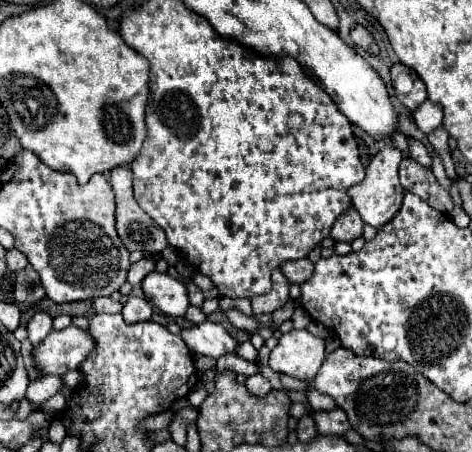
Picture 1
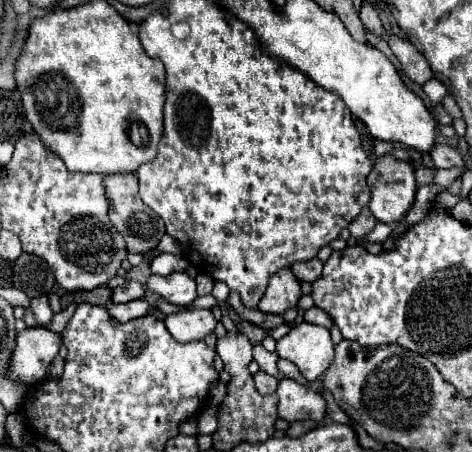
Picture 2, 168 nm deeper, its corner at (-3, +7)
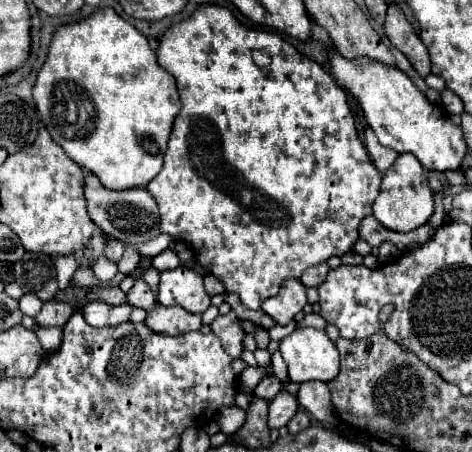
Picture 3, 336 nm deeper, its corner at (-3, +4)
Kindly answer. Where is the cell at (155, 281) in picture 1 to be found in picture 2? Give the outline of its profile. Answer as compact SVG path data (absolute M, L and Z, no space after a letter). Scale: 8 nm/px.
M172 272L168 276L150 276L148 284L150 290L154 290L160 298L176 304L176 306L190 306L198 294L196 294L196 282L186 272Z

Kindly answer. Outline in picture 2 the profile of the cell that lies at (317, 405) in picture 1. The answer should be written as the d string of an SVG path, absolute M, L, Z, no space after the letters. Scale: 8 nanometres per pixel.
M278 358L278 370L286 376L286 378L292 378L292 380L296 380L298 384L302 384L302 386L306 386L308 382L300 376L300 372L296 372L296 368L288 362L288 360L282 360L282 358Z

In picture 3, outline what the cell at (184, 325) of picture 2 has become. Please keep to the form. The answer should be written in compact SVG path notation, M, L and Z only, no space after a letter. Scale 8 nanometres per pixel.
M156 305L144 321L152 331L166 335L184 335L190 331L200 331L202 315L192 315L182 307L164 307Z

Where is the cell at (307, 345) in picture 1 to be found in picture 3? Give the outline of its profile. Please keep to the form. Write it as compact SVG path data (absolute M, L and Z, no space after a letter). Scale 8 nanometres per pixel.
M298 327L280 341L280 353L288 365L288 377L294 383L332 381L340 369L336 345L324 329Z

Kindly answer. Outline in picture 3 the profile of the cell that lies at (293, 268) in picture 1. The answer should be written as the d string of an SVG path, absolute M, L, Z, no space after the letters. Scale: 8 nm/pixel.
M320 263L316 267L310 267L308 271L304 271L304 275L300 277L300 281L306 285L306 287L318 287L324 279L326 279L326 273L328 273L328 265L326 263Z

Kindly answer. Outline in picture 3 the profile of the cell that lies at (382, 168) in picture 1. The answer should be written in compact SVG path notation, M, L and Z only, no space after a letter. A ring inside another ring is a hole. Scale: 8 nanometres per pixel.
M398 155L394 165L384 173L380 193L374 201L374 217L392 231L408 233L420 225L424 225L434 211L434 201L432 201L432 191L426 181L426 171L424 167L420 169L420 161L414 155ZM422 171L422 175L420 175Z

